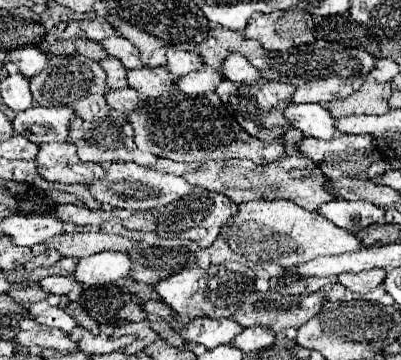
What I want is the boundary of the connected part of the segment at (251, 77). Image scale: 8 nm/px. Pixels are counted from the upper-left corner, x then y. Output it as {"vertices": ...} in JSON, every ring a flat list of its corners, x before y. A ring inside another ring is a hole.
{"vertices":[[231,54,231,56,225,60,221,74,223,74,227,80,239,84,239,86,257,84,257,82,263,80,263,78,261,78,261,72,259,72,243,54]]}

